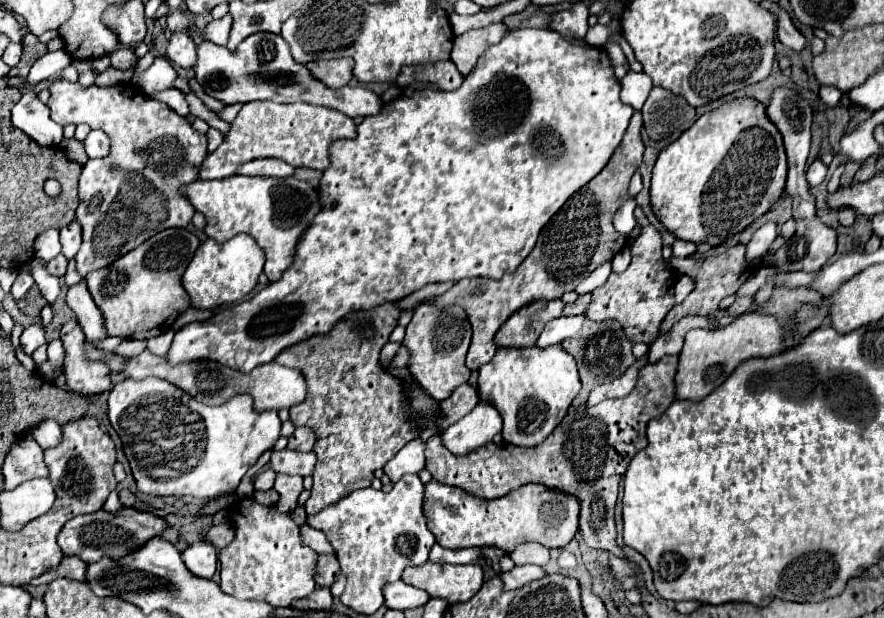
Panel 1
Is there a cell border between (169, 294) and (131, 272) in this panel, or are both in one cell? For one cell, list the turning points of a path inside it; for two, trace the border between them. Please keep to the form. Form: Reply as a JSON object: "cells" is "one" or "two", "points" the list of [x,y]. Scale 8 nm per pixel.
{"cells":"one","points":[[147,292]]}

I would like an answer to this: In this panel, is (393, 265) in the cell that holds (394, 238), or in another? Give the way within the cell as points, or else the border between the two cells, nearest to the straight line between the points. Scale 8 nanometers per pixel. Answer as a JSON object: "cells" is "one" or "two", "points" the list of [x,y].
{"cells":"one","points":[[394,251]]}

